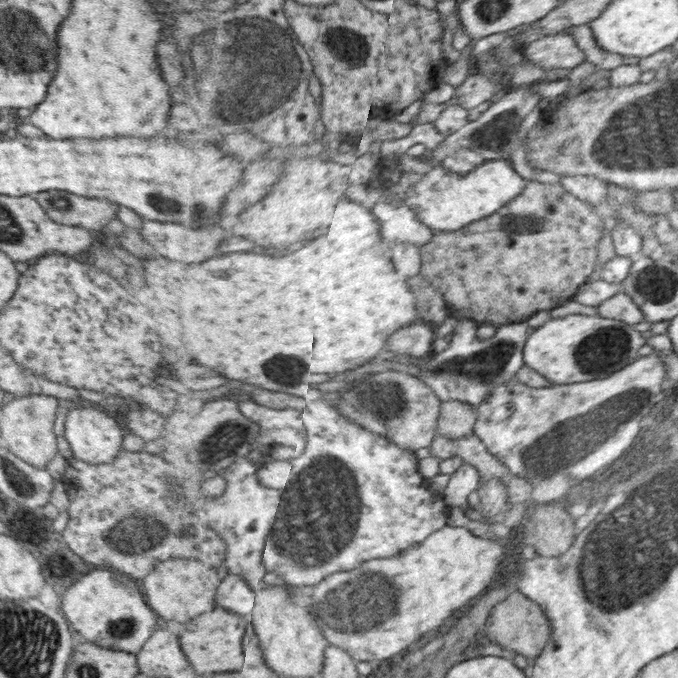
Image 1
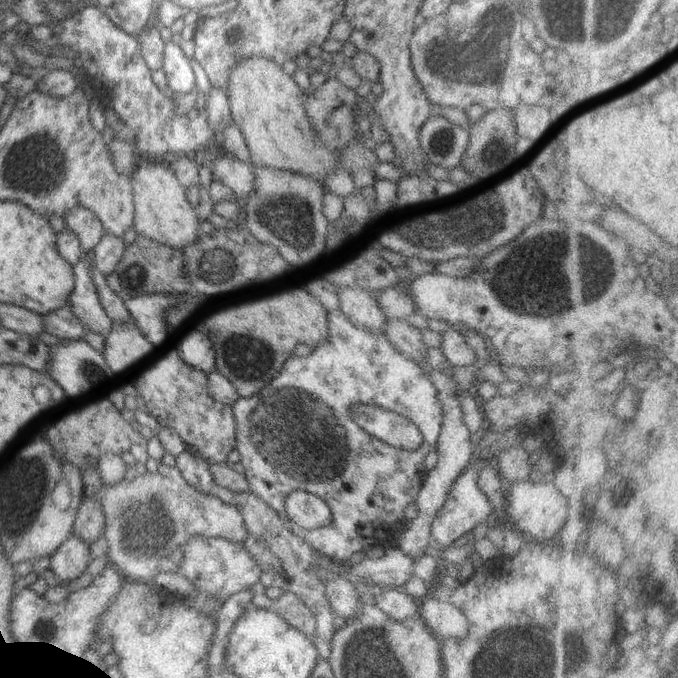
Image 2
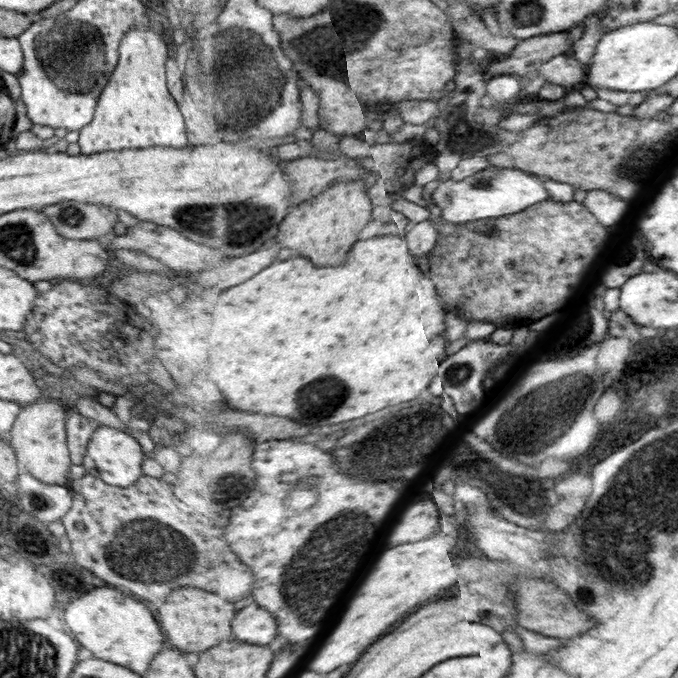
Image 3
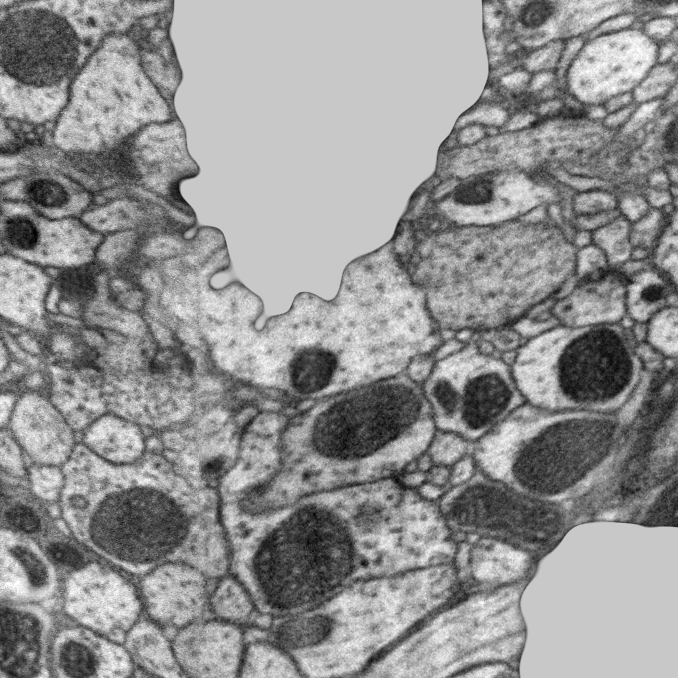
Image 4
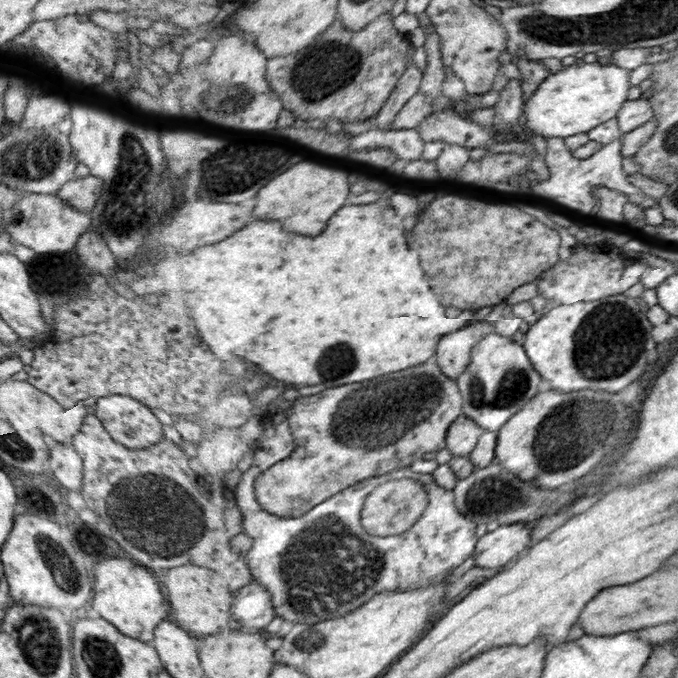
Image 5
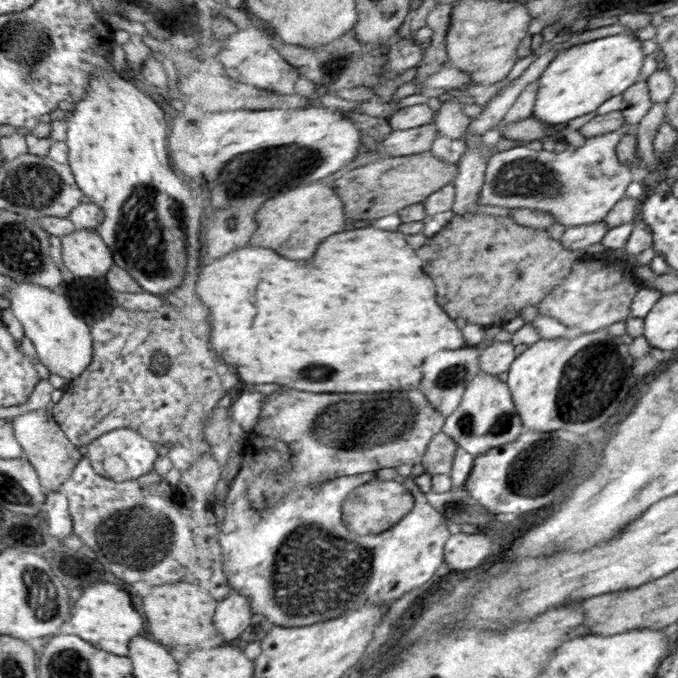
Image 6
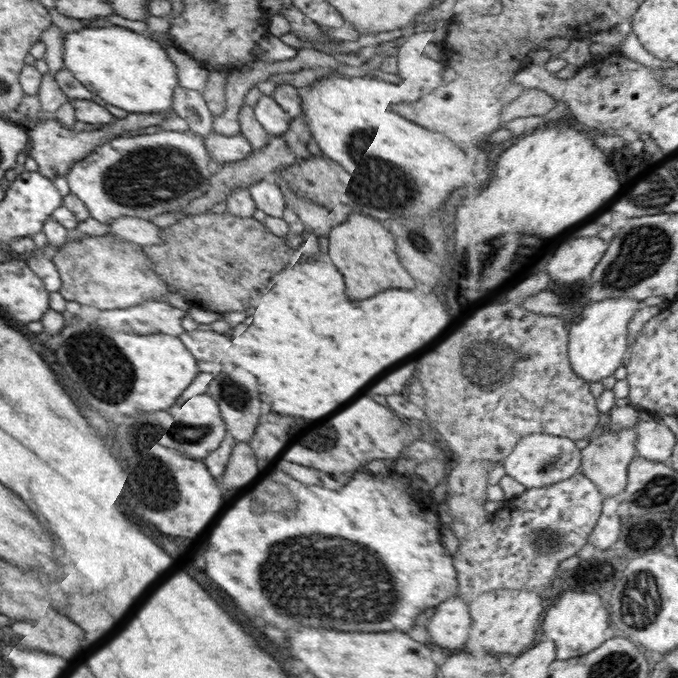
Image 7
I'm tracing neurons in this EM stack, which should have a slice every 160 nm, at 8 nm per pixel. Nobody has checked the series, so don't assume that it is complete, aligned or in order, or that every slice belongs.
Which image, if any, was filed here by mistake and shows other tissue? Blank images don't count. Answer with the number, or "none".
2

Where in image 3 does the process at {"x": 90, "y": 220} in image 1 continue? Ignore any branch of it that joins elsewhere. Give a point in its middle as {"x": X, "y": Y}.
{"x": 75, "y": 220}

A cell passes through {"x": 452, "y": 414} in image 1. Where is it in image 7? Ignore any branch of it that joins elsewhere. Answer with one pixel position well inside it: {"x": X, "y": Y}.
{"x": 239, "y": 471}

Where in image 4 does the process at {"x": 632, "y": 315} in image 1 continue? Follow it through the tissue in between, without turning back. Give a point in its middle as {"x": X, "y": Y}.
{"x": 603, "y": 302}

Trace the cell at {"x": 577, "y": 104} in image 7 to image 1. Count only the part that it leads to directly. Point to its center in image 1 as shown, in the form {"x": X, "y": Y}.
{"x": 9, "y": 56}

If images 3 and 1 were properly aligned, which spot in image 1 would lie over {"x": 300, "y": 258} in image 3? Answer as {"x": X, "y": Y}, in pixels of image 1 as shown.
{"x": 255, "y": 256}

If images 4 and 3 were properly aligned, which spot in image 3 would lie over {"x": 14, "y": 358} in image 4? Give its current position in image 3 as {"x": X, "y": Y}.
{"x": 13, "y": 375}

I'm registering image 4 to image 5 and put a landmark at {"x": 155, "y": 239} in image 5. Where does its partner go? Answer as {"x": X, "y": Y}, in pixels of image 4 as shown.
{"x": 169, "y": 254}

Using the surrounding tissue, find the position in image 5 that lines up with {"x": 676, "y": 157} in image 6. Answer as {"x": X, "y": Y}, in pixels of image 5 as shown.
{"x": 647, "y": 187}

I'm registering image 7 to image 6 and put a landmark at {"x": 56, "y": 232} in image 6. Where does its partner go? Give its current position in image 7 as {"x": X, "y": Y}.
{"x": 615, "y": 228}

